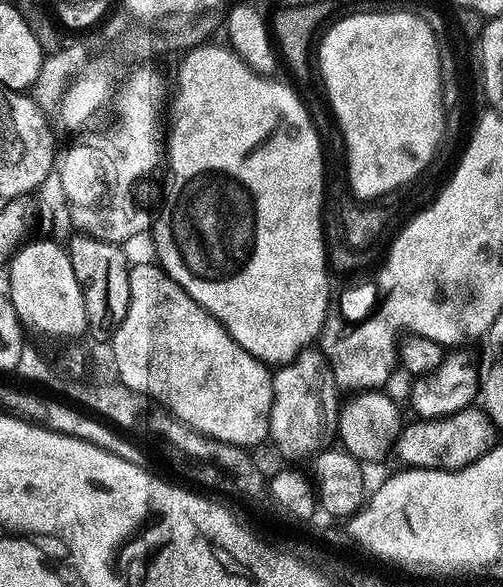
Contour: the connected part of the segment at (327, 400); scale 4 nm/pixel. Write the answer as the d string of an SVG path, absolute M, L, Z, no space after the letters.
M308 346L288 364L276 367L271 381L273 406L270 439L275 439L287 452L318 454L330 449L336 443L339 431L341 389L333 378L327 355L318 347Z

